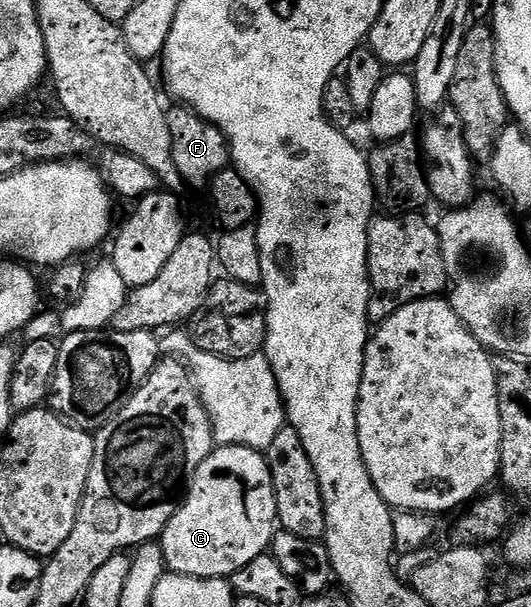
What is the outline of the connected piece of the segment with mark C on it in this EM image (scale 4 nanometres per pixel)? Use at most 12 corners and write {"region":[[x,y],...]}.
{"region":[[216,447],[161,545],[166,571],[229,578],[270,549],[266,455]]}

